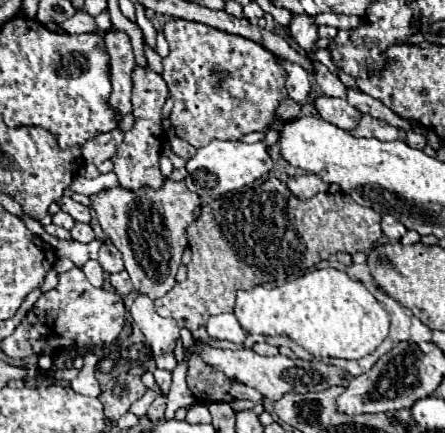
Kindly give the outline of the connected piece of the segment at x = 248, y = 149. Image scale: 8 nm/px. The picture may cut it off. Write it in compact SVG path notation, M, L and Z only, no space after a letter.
M213 139L209 145L197 149L195 157L191 157L185 167L187 167L187 177L185 177L187 187L205 199L251 185L253 181L257 181L259 177L267 175L273 169L273 161L267 153L267 145L261 141L247 145L243 141Z

